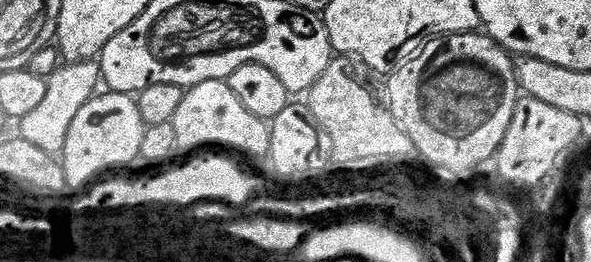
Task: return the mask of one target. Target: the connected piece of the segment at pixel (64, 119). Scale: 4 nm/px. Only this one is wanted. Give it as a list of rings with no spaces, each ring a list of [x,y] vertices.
[[[99,62],[64,63],[57,67],[53,75],[47,76],[46,97],[40,102],[38,109],[31,110],[18,121],[19,138],[30,141],[30,145],[46,153],[59,156],[66,145],[66,136],[70,134],[70,125],[77,119],[82,105],[96,98],[101,87]]]

